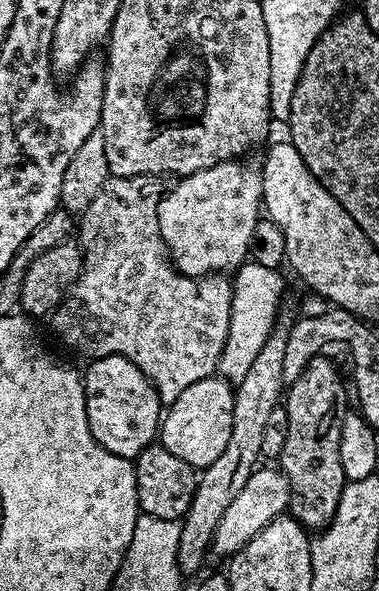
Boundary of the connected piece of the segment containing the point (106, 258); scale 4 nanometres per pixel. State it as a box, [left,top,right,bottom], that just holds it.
[51,176,233,406]

